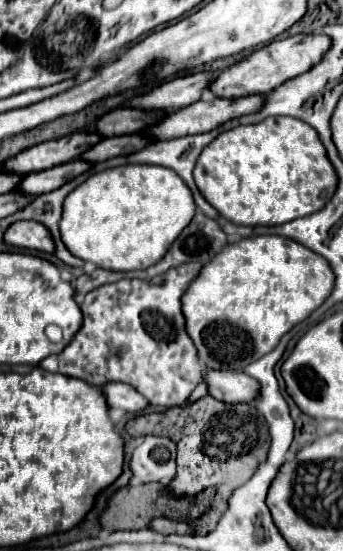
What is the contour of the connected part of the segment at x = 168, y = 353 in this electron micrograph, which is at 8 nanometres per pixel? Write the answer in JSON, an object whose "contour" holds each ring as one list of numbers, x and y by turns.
{"contour":[[193,262,185,266,177,266,169,270,169,276,163,276,159,286,151,286,147,280,121,280,113,284,105,284,93,292,89,292,81,304,83,326,73,336,69,346,59,354,59,372,71,378,81,378,93,386,105,386,109,382,125,382,131,384,137,392,141,392,153,406,185,406,195,386,203,380,203,366,197,356,197,348,191,342,185,330,185,318,181,312,181,296,189,288,189,284,197,278,203,264]]}

